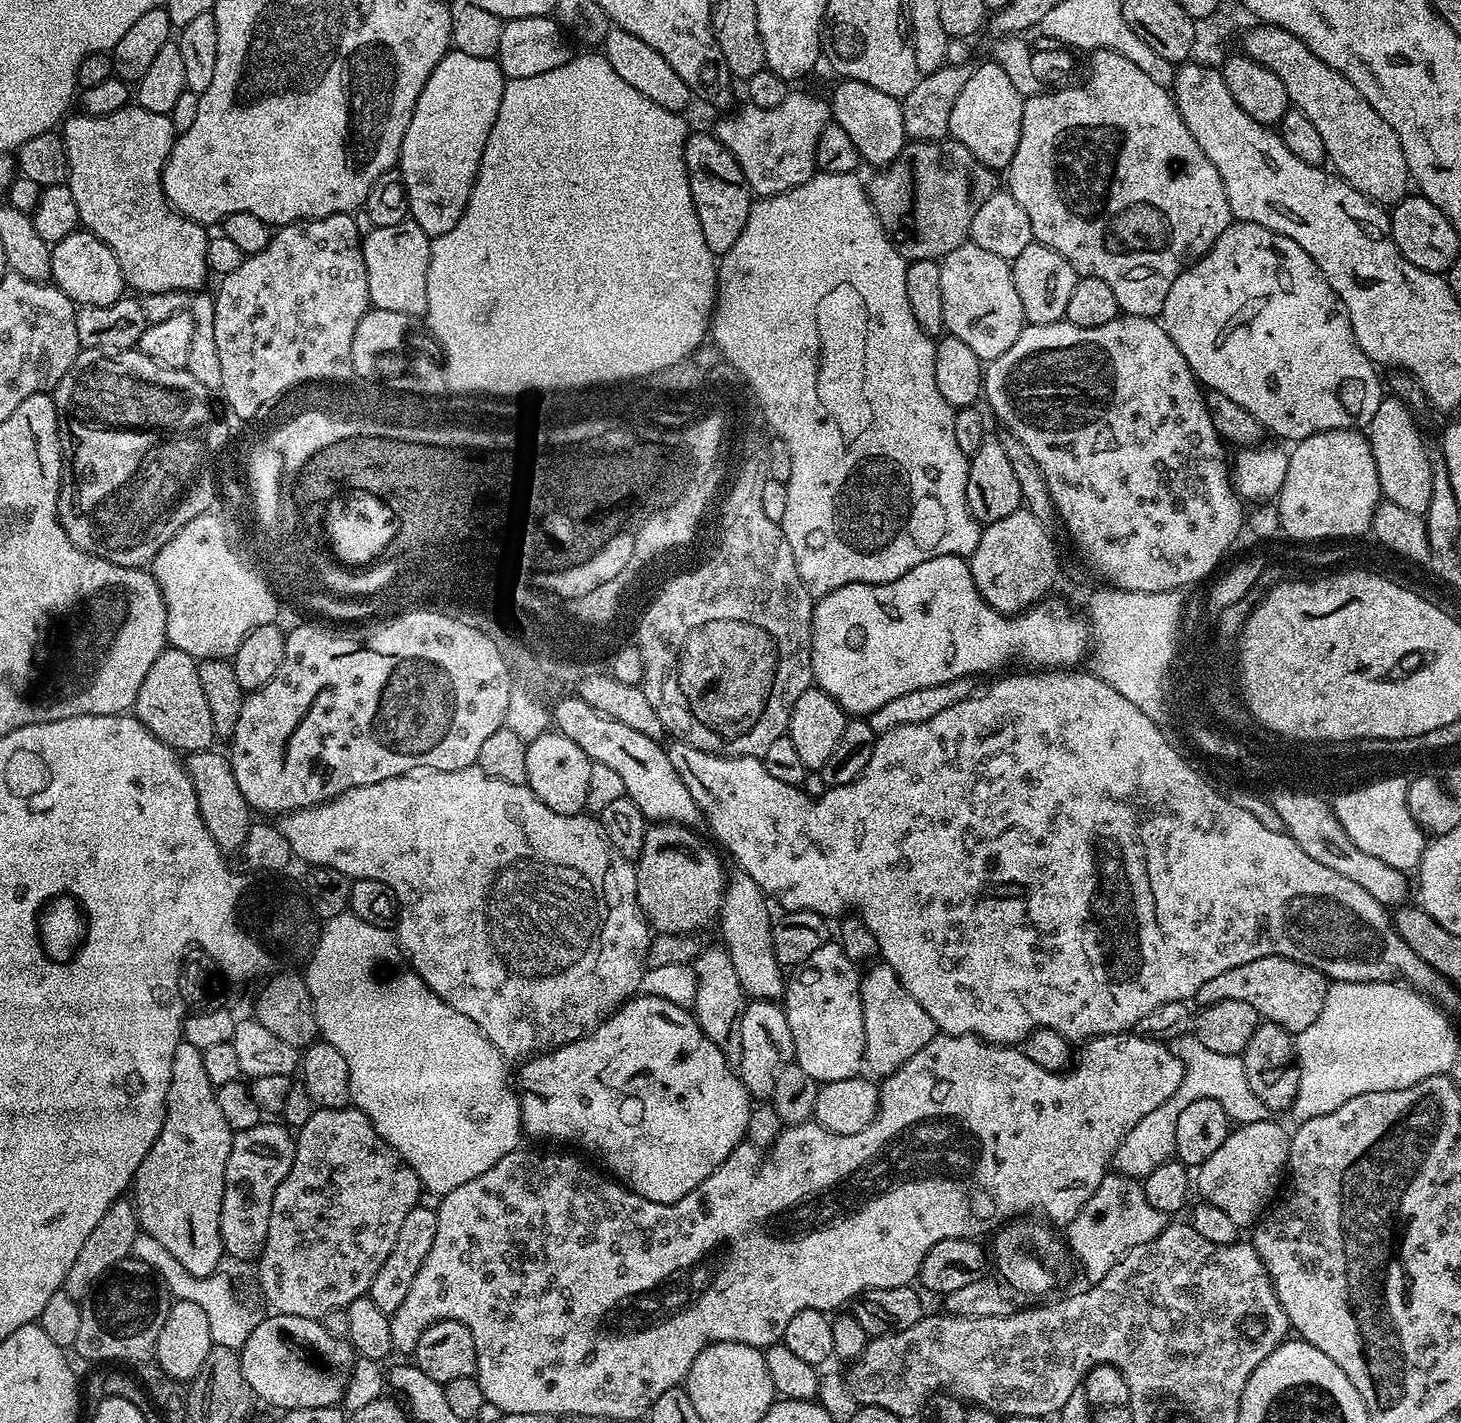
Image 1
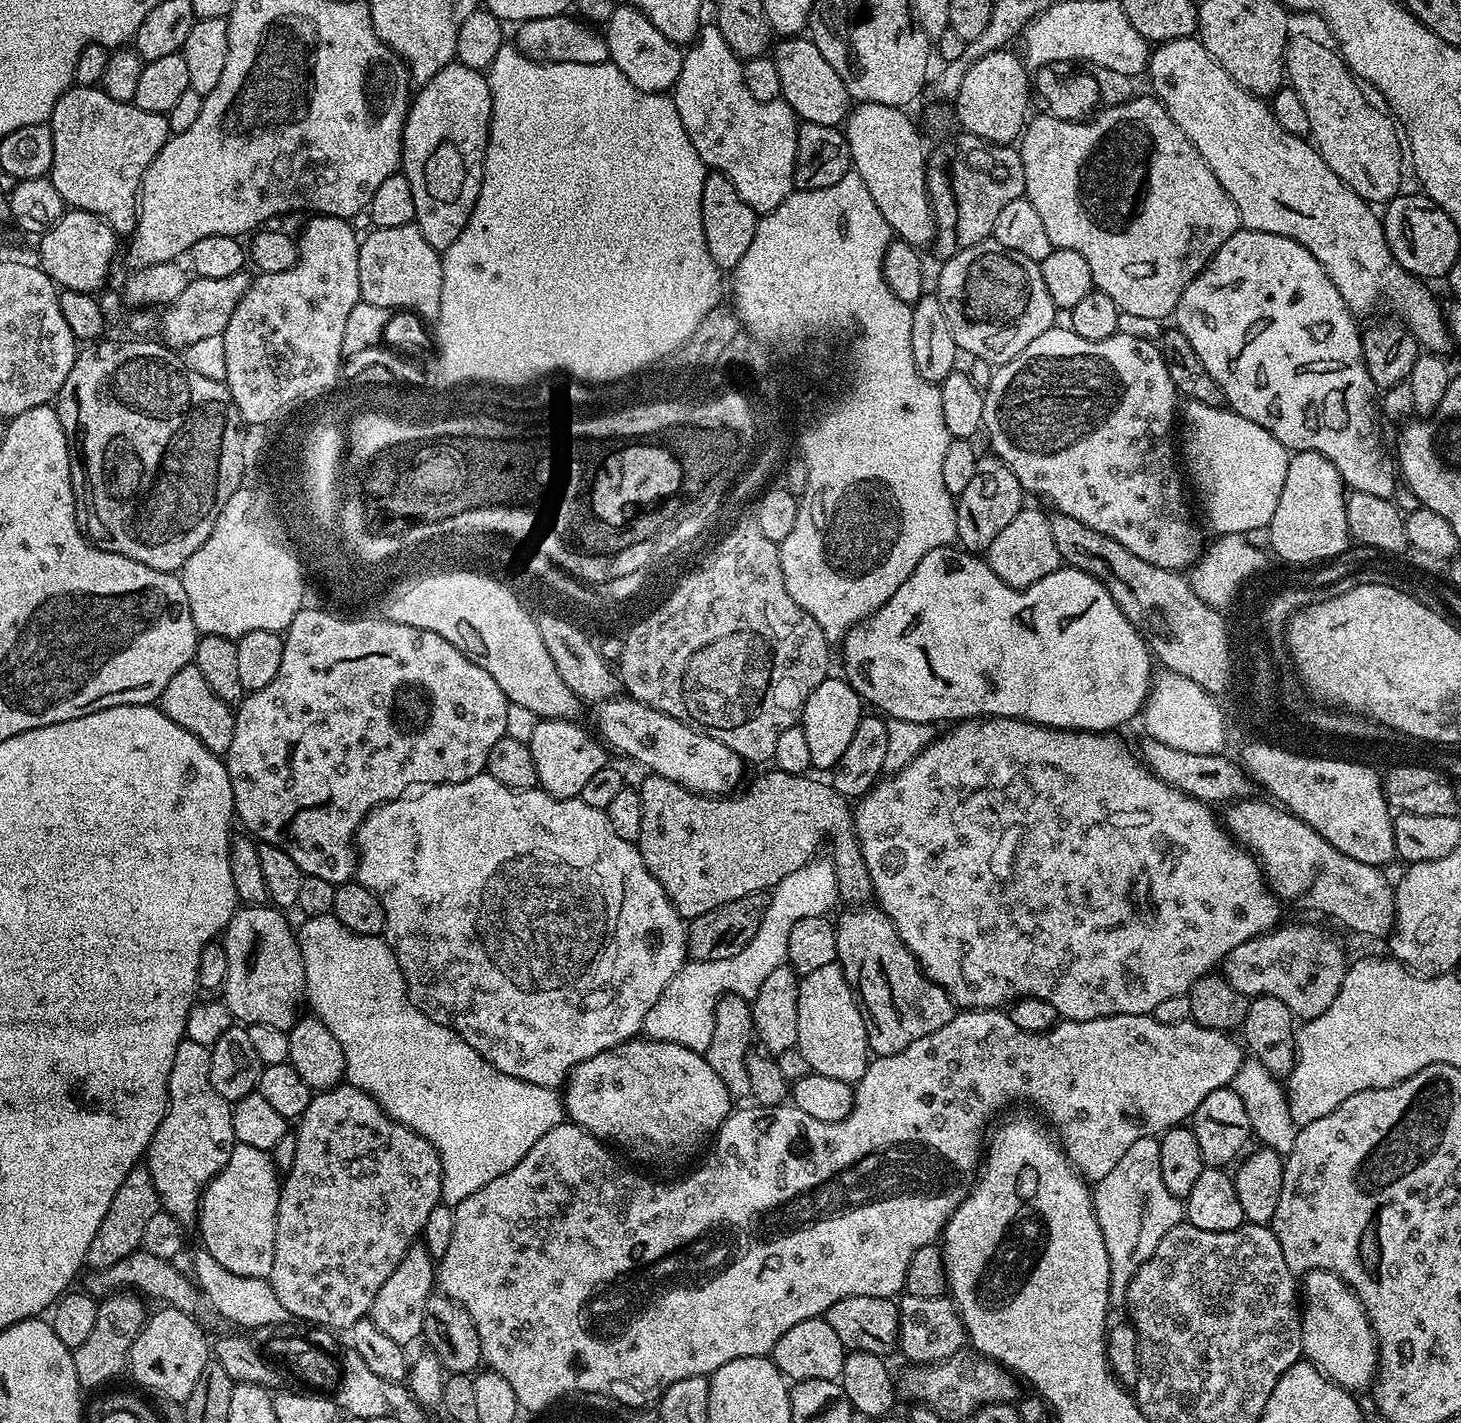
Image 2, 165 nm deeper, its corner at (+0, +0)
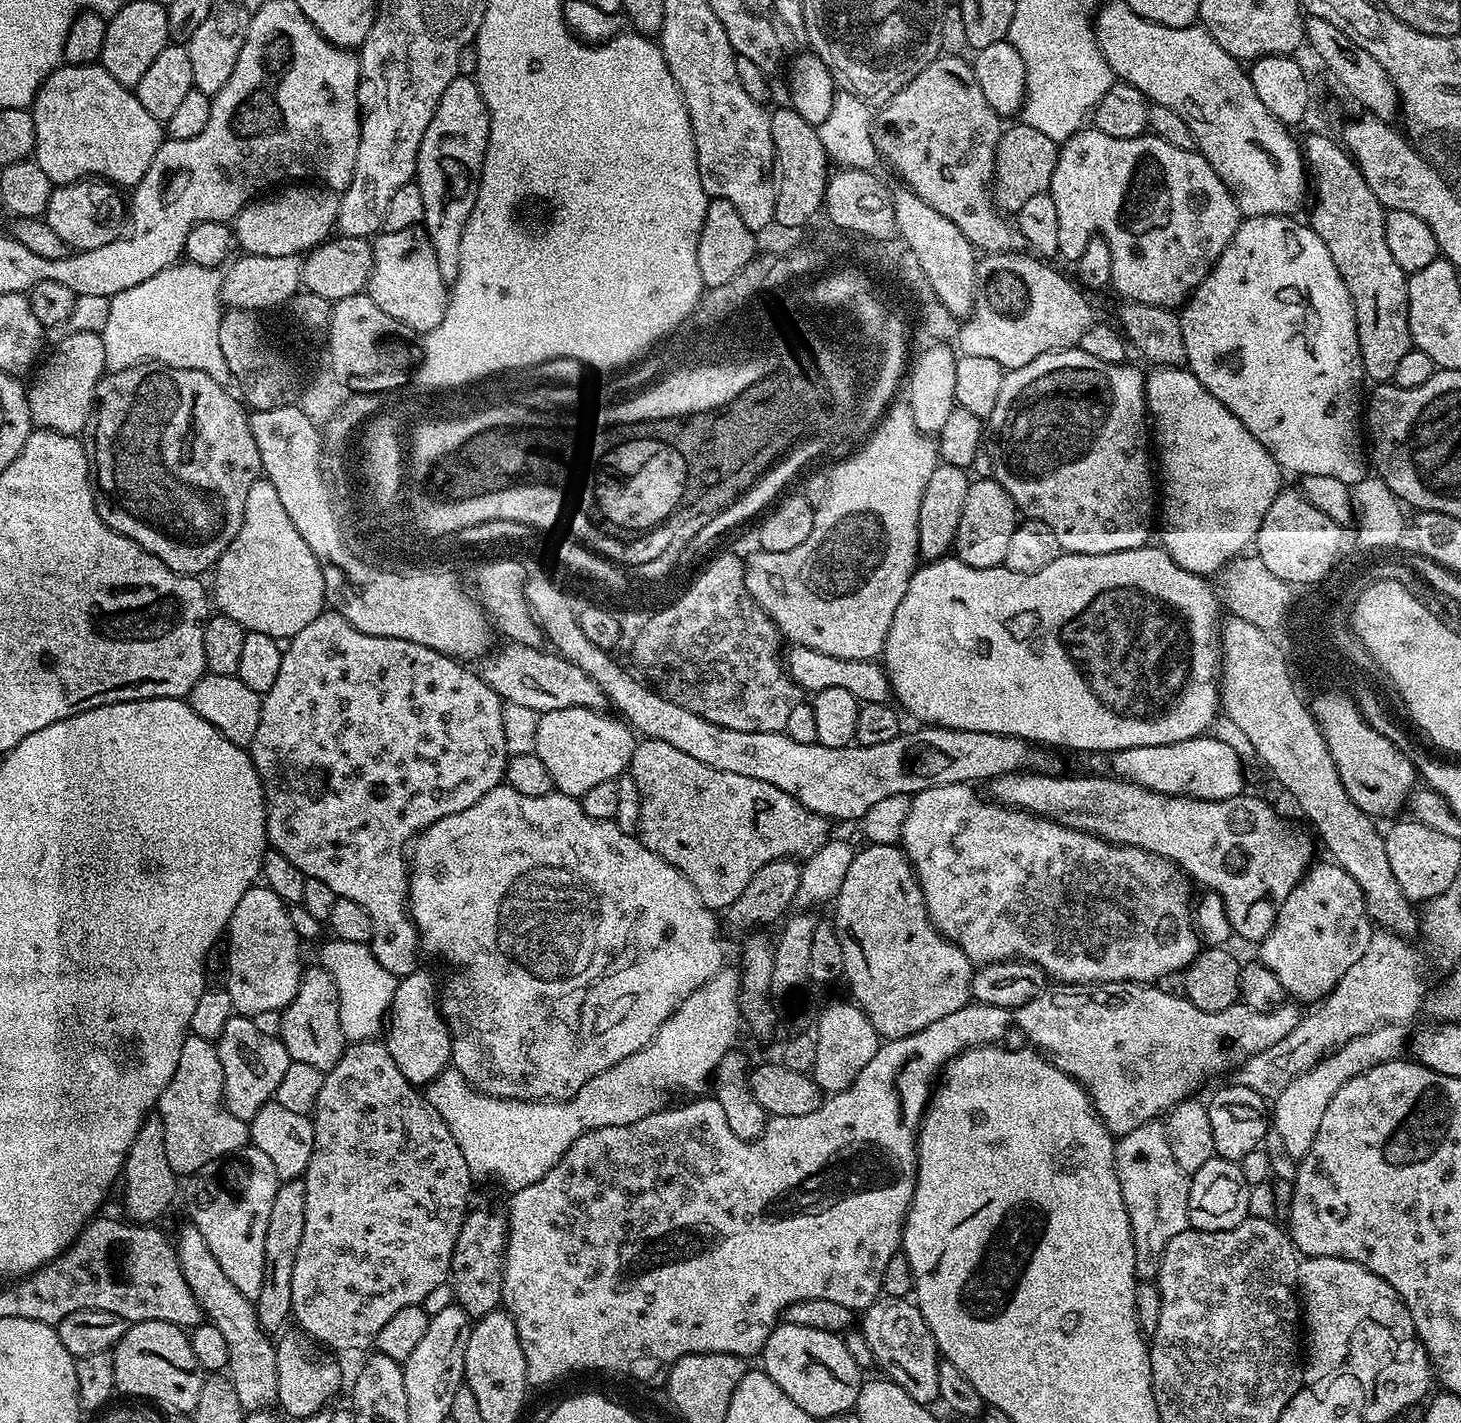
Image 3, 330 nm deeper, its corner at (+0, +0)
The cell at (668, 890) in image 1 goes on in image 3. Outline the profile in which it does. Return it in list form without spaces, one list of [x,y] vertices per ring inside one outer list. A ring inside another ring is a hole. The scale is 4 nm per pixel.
[[[647,738],[641,739],[632,752],[630,775],[638,786],[640,795],[640,827],[638,839],[644,843],[650,851],[656,852],[663,860],[670,862],[683,876],[694,886],[698,898],[710,909],[725,910],[738,899],[742,890],[746,889],[754,874],[766,866],[767,863],[785,858],[807,858],[812,856],[830,838],[830,821],[827,816],[820,816],[817,812],[806,810],[806,806],[798,803],[786,790],[778,790],[778,786],[770,786],[770,782],[758,782],[758,778],[746,778],[743,774],[730,774],[730,770],[714,770],[714,766],[706,766],[706,762],[698,762],[698,758],[690,758],[690,754],[678,750],[675,746],[669,746],[667,742],[658,742]]]

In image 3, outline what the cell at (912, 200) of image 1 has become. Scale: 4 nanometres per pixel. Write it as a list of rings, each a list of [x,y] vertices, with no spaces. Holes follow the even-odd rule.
[[[1016,122],[1013,128],[1005,127],[996,147],[996,170],[990,188],[997,209],[1004,214],[1014,214],[1022,210],[1023,204],[1034,198],[1034,194],[1046,192],[1059,153],[1057,140],[1034,130],[1034,126]]]

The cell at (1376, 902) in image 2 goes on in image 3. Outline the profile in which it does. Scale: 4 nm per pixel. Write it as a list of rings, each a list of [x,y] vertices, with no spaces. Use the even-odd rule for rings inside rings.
[[[1021,770],[1011,772],[1010,774],[1002,774],[994,777],[993,780],[987,781],[987,795],[991,797],[995,803],[1003,804],[1006,808],[1018,808],[1022,812],[1030,812],[1034,816],[1047,816],[1048,819],[1058,822],[1067,828],[1073,828],[1079,832],[1085,832],[1091,836],[1101,836],[1104,840],[1109,840],[1112,844],[1129,844],[1135,848],[1141,848],[1147,852],[1153,852],[1159,856],[1164,856],[1167,860],[1172,860],[1180,865],[1185,873],[1197,885],[1205,884],[1209,893],[1220,896],[1222,906],[1226,908],[1226,918],[1230,922],[1233,933],[1244,940],[1253,940],[1259,942],[1265,940],[1270,934],[1270,930],[1276,921],[1276,912],[1280,909],[1281,904],[1286,902],[1288,895],[1294,890],[1294,886],[1304,879],[1304,873],[1308,871],[1312,860],[1312,844],[1300,832],[1280,832],[1284,828],[1282,821],[1276,817],[1276,812],[1264,800],[1259,800],[1256,796],[1248,796],[1249,794],[1241,794],[1234,798],[1226,798],[1225,800],[1195,800],[1189,796],[1167,796],[1161,792],[1152,792],[1149,788],[1143,788],[1137,784],[1132,784],[1129,780],[1123,778],[1115,778],[1110,774],[1105,776],[1060,776],[1061,774],[1045,774],[1035,770]]]

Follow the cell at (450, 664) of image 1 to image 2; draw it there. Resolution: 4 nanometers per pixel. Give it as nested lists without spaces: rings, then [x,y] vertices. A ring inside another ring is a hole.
[[[388,619],[386,636],[380,636],[382,642],[336,642],[330,634],[322,636],[322,632],[312,632],[304,636],[293,631],[292,637],[282,650],[282,666],[278,666],[278,674],[274,674],[274,682],[270,686],[262,686],[262,690],[245,695],[235,709],[234,742],[230,742],[230,750],[226,757],[230,786],[236,803],[235,815],[249,828],[257,841],[265,844],[277,844],[298,866],[305,876],[326,878],[331,884],[347,884],[357,875],[358,853],[354,843],[356,829],[364,817],[373,812],[380,804],[390,800],[401,799],[411,784],[457,784],[481,775],[487,769],[490,750],[494,750],[494,742],[498,742],[506,734],[506,716],[509,700],[502,687],[498,686],[482,666],[478,666],[463,656],[446,638],[430,630],[422,630],[414,626],[406,626]]]

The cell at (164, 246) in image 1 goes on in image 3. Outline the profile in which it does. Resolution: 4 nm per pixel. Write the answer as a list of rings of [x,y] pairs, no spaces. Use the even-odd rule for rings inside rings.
[[[98,62],[64,64],[54,69],[43,86],[37,90],[30,111],[34,118],[36,135],[34,159],[42,174],[50,178],[53,186],[99,178],[121,189],[131,190],[144,177],[146,170],[150,170],[150,162],[154,162],[154,154],[158,154],[161,144],[166,139],[161,121],[156,120],[154,114],[144,109],[142,102],[138,102],[135,91],[124,88],[122,82],[118,82],[118,78],[110,75]]]

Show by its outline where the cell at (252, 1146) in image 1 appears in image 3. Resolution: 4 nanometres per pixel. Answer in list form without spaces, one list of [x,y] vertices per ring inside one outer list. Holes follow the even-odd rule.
[[[245,1146],[221,1159],[215,1167],[202,1166],[189,1180],[192,1181],[184,1196],[188,1203],[187,1219],[198,1226],[202,1238],[206,1238],[206,1246],[210,1246],[210,1254],[214,1254],[218,1266],[222,1266],[234,1287],[255,1302],[262,1290],[266,1226],[270,1226],[274,1194],[278,1194],[282,1183],[278,1170],[274,1170],[274,1162],[270,1162],[262,1150]]]

